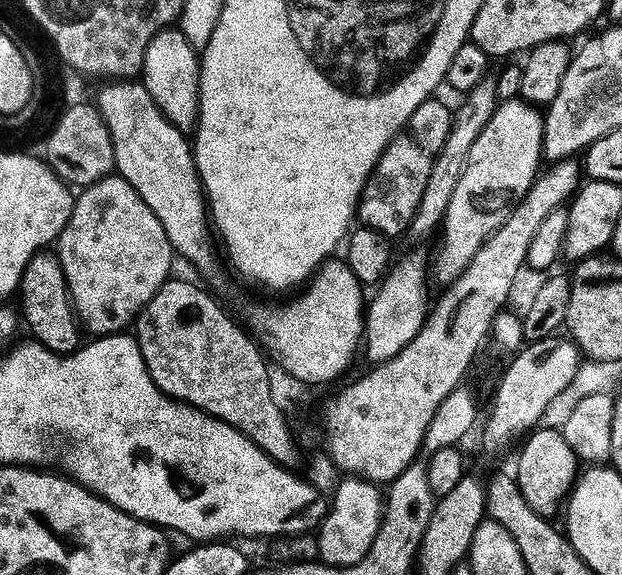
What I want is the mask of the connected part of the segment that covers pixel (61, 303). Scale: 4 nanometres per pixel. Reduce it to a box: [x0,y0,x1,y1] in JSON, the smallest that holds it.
[19,252,83,357]

